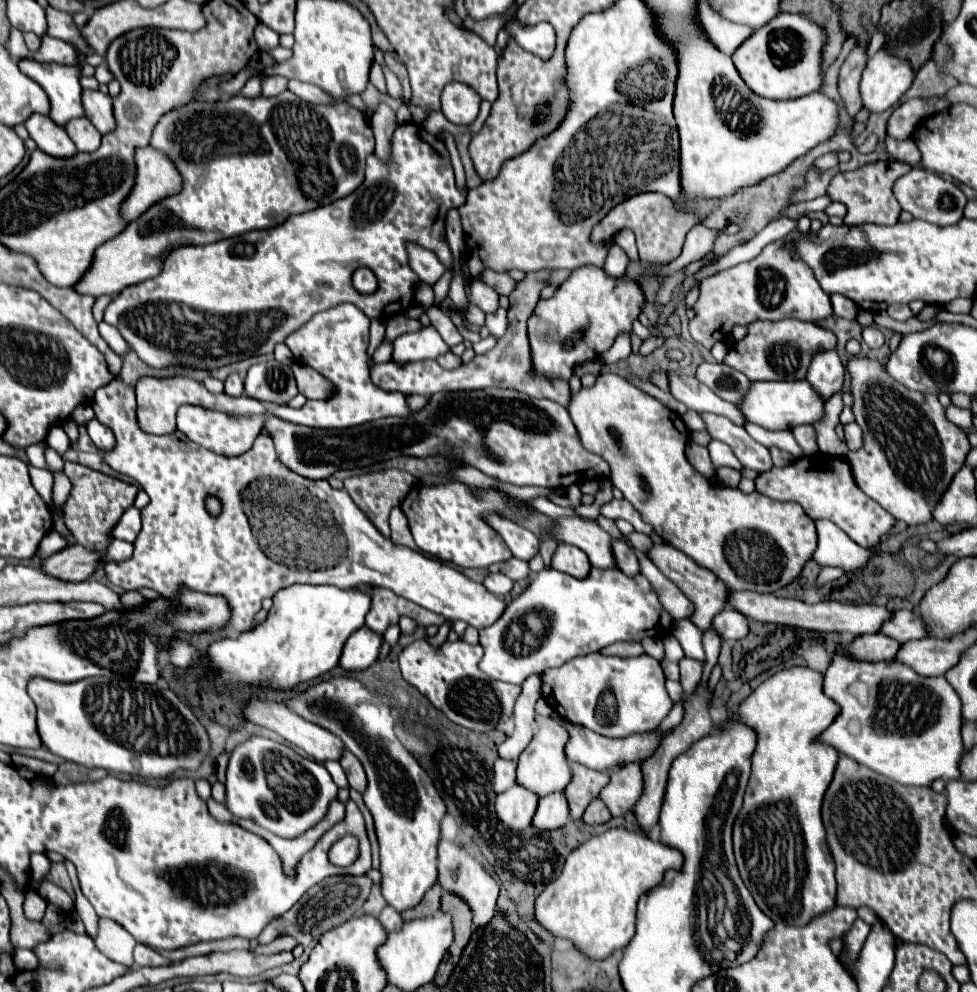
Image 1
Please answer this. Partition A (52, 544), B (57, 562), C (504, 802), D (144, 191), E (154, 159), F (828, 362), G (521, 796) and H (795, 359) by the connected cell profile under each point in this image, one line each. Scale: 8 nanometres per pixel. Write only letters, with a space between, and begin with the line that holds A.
A
B
C G
D E
F
H

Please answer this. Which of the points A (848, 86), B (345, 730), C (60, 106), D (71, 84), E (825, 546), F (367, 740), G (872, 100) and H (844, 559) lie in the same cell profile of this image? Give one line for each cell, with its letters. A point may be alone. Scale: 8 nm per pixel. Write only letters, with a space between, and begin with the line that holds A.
A
B F
C D
E H
G

